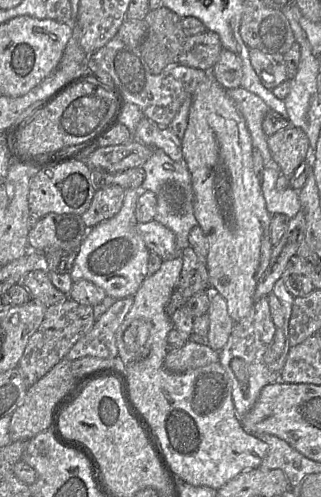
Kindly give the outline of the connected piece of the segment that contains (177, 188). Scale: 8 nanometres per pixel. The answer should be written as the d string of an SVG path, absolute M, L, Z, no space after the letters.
M154 149L151 157L141 167L145 173L141 189L152 191L157 199L154 220L174 233L180 254L184 248L189 246L188 235L190 230L197 226L193 210L194 194L191 175L187 165L183 160L174 161L164 151Z

